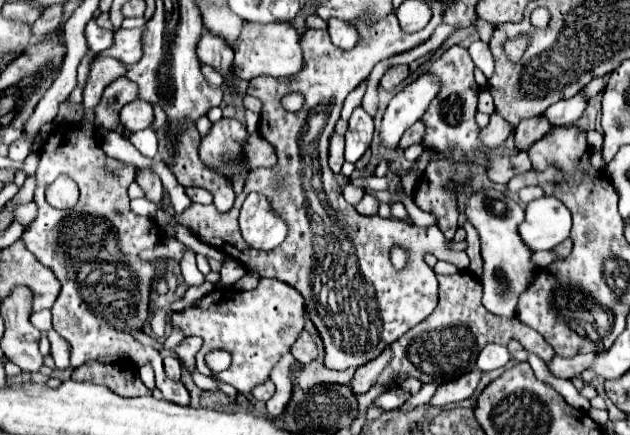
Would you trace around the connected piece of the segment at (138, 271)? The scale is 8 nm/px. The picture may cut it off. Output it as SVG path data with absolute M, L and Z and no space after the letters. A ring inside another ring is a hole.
M84 122L80 128L76 126L58 126L50 138L44 142L40 150L40 164L36 170L36 190L34 190L34 202L38 204L38 216L36 220L24 230L24 244L26 248L44 264L50 266L50 270L56 274L56 278L62 284L60 296L56 298L52 306L52 326L54 330L70 344L70 364L72 368L82 366L84 362L96 360L98 356L110 356L124 352L128 354L128 362L134 366L142 366L146 362L152 364L156 372L156 388L162 390L164 400L188 406L190 404L190 394L184 388L182 382L168 382L166 372L162 368L162 356L158 350L150 346L142 346L136 342L128 332L130 330L140 330L140 326L148 320L148 296L150 296L150 284L152 276L156 274L156 260L154 262L142 262L138 258L138 252L144 248L154 248L160 240L160 230L156 224L152 224L150 218L136 216L130 212L130 198L128 198L128 186L134 182L136 168L130 164L124 164L120 160L114 160L104 154L100 148L96 128L90 122ZM58 176L70 176L78 188L80 188L80 198L72 210L56 210L52 208L46 198L44 190L46 186L56 180Z

